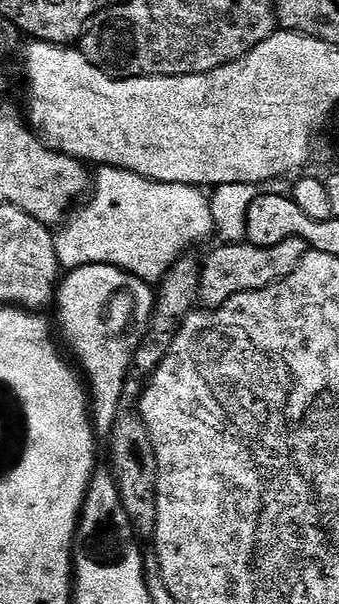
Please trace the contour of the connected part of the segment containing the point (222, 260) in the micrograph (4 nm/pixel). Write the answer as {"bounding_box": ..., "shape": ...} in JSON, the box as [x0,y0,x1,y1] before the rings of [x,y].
{"bounding_box":[199,239,307,309],"shape":[[[302,239],[279,241],[279,245],[255,247],[252,245],[217,245],[201,263],[199,281],[200,306],[205,309],[222,307],[231,297],[248,291],[270,287],[283,277],[295,273],[299,261],[303,261],[307,245]]]}

